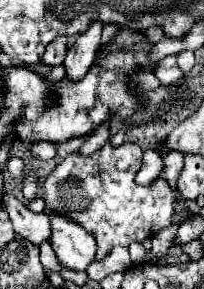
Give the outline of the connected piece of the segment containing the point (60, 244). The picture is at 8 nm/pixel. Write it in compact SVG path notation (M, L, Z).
M51 215L51 247L57 253L59 263L73 271L87 271L95 261L97 243L91 233L87 233L75 221L69 221L63 215Z

